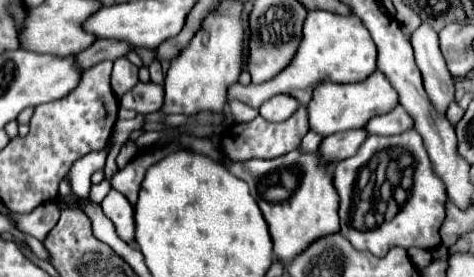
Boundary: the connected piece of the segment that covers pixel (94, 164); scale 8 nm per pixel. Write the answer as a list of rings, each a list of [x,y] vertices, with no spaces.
[[[101,149],[101,151],[93,151],[93,153],[89,153],[89,155],[85,155],[73,163],[73,167],[67,173],[67,179],[69,179],[71,191],[77,197],[81,197],[81,199],[89,197],[91,175],[105,167],[105,159],[107,159],[107,151]]]

